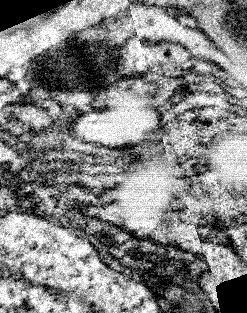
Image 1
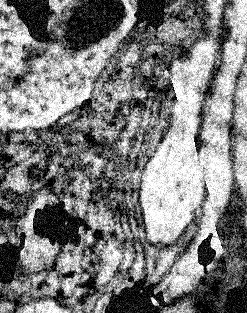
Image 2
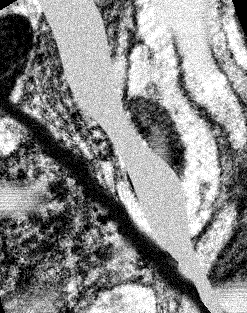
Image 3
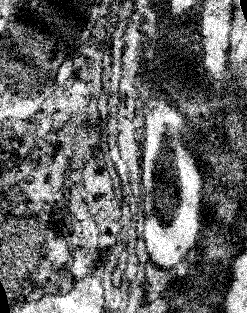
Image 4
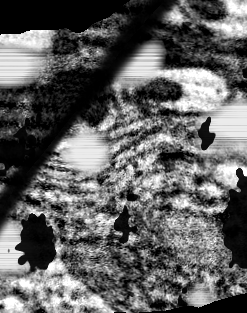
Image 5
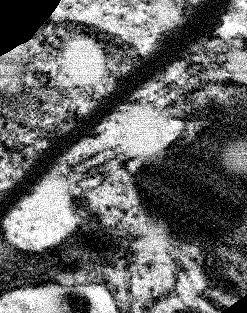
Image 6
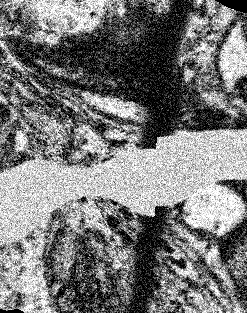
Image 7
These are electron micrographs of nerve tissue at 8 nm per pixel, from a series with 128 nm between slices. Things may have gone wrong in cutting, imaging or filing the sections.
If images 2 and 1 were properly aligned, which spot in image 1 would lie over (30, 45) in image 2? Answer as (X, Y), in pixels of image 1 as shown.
(54, 311)

